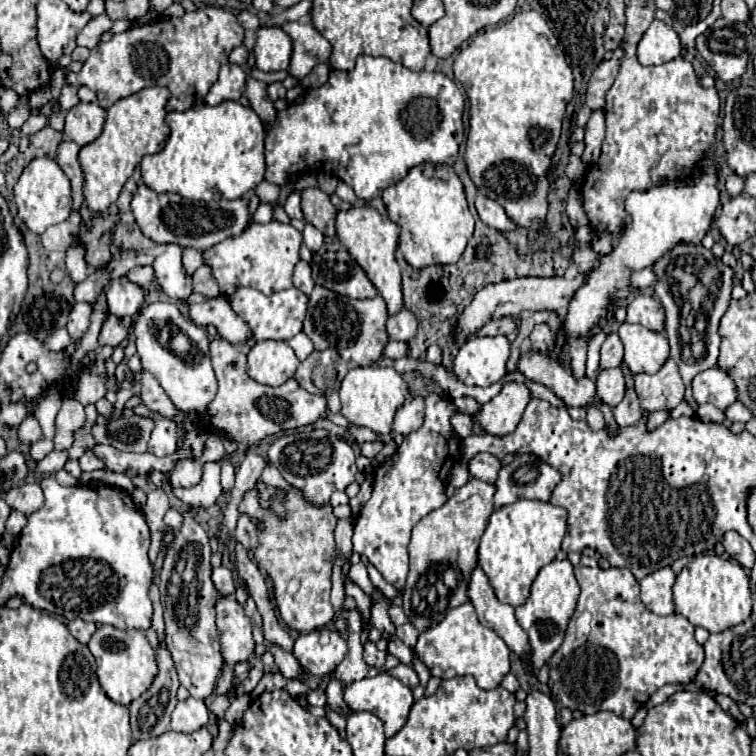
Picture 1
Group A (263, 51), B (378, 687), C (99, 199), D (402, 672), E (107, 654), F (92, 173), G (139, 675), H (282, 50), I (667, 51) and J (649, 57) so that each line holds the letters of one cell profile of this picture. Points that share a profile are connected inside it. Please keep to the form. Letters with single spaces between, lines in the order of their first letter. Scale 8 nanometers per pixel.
A H
B
C F
D
E G
I J

